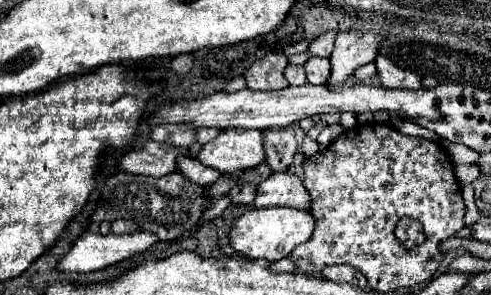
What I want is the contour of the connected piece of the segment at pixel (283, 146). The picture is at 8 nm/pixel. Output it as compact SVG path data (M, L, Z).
M262 129L266 141L266 163L272 171L288 171L298 149L296 137L286 129Z

